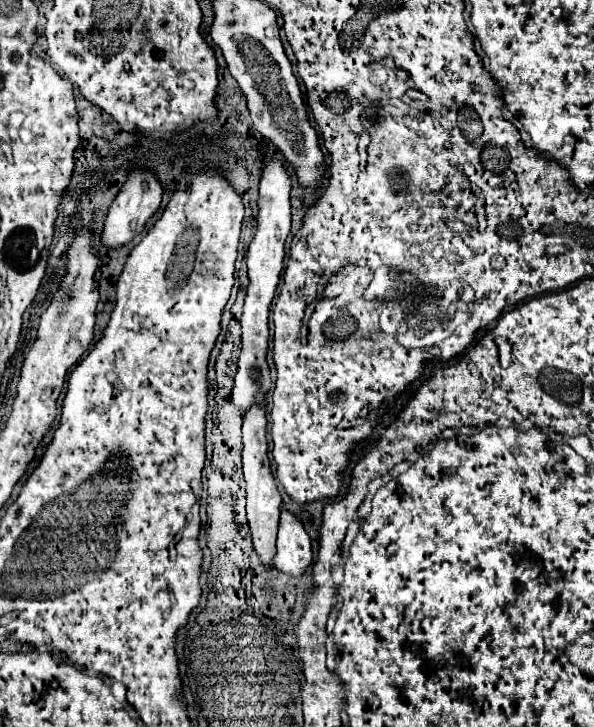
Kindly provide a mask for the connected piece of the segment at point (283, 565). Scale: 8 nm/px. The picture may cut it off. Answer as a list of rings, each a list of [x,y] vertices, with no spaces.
[[[283,509],[277,533],[277,553],[273,557],[273,565],[289,575],[303,575],[305,569],[313,561],[311,539],[303,529],[301,519]]]

